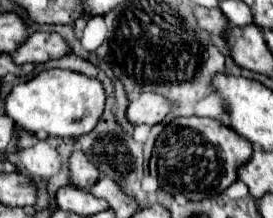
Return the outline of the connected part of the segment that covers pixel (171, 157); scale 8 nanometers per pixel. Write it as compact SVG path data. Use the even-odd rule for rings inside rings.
M175 118L157 136L149 170L167 194L203 200L225 192L237 180L237 168L251 158L251 152L251 144L245 138L215 118Z

